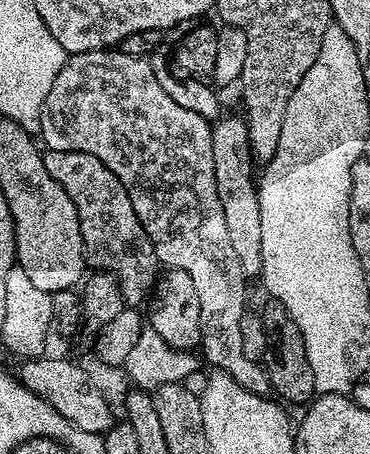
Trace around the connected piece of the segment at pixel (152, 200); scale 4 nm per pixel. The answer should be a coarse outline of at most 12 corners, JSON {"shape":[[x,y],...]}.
{"shape":[[127,49],[68,55],[42,146],[125,185],[164,268],[193,277],[202,358],[270,392],[241,349],[249,277],[212,124]]}

